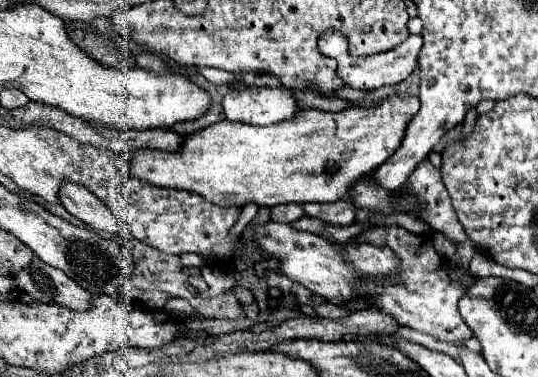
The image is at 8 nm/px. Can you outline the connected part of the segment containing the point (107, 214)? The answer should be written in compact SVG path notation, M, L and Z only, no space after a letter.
M66 182L66 184L62 184L60 196L62 196L60 198L62 206L72 216L76 216L84 224L88 224L90 228L110 232L112 236L116 236L120 240L128 236L126 224L118 222L118 218L90 190L86 190L86 188L78 186L78 184Z

